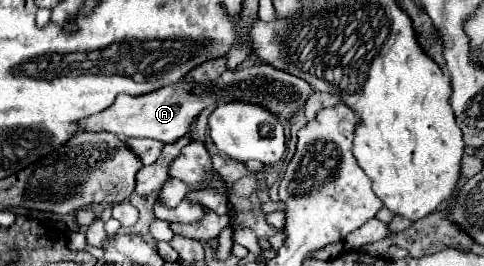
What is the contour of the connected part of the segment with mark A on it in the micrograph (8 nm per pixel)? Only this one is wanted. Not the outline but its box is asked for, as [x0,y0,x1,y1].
[82,58,314,142]

